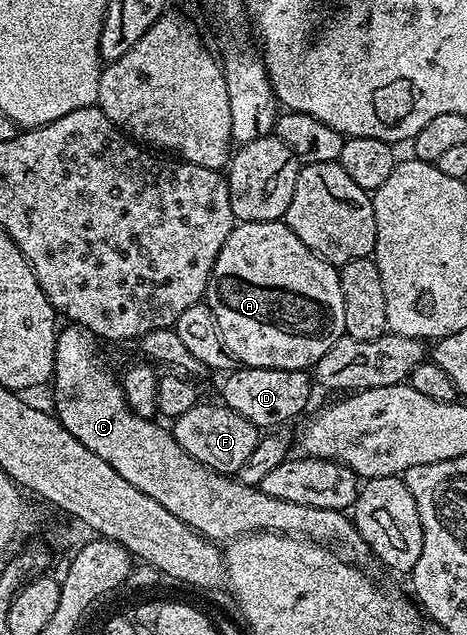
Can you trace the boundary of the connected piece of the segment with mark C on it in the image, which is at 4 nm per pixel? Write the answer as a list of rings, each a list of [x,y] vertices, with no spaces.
[[[74,322],[64,326],[59,328],[56,337],[56,370],[50,383],[52,399],[56,402],[54,414],[65,429],[74,433],[74,437],[78,437],[78,441],[82,441],[82,445],[90,449],[90,453],[98,453],[98,457],[102,457],[102,461],[106,461],[106,465],[110,465],[114,473],[126,477],[126,481],[130,481],[134,489],[142,489],[146,497],[154,497],[154,501],[158,501],[162,509],[174,513],[178,521],[199,531],[205,539],[211,539],[220,545],[257,531],[275,531],[278,535],[290,535],[306,539],[310,543],[326,545],[339,559],[361,569],[369,566],[367,563],[368,559],[373,558],[372,550],[345,512],[318,509],[310,505],[294,505],[294,501],[270,497],[259,487],[247,487],[240,483],[239,478],[219,475],[206,465],[194,461],[194,457],[190,457],[190,453],[186,453],[186,449],[178,445],[167,426],[159,427],[159,422],[138,417],[138,413],[129,405],[128,396],[124,394],[124,388],[118,382],[117,376],[115,379],[111,369],[104,364],[104,359],[100,356],[101,344],[96,335],[90,333],[90,329],[80,327]]]

